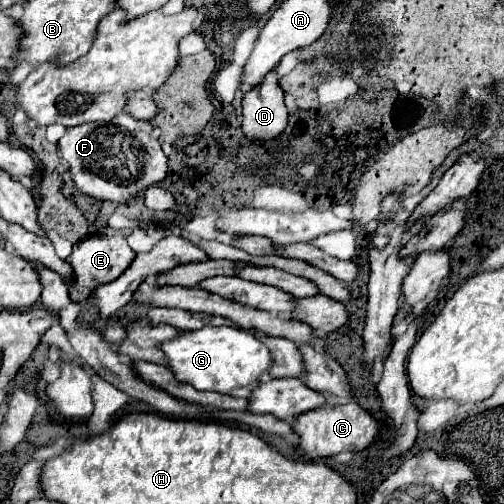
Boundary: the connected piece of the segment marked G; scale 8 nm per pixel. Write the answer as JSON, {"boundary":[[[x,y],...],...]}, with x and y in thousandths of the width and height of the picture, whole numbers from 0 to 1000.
{"boundary":[[[403,649],[395,657],[359,661],[351,673],[319,685],[331,708],[331,728],[347,740],[355,756],[379,760],[399,776],[431,776],[458,780],[466,768],[502,764],[514,756],[522,740],[530,740],[542,724],[538,696],[526,681],[518,681],[502,661],[474,649]]]}

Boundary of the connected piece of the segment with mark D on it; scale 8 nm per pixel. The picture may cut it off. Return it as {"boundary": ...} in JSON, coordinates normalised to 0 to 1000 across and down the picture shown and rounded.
{"boundary":[[[542,137],[482,192],[482,260],[502,280],[530,280],[550,272],[565,248],[569,212],[562,208],[562,177]]]}

